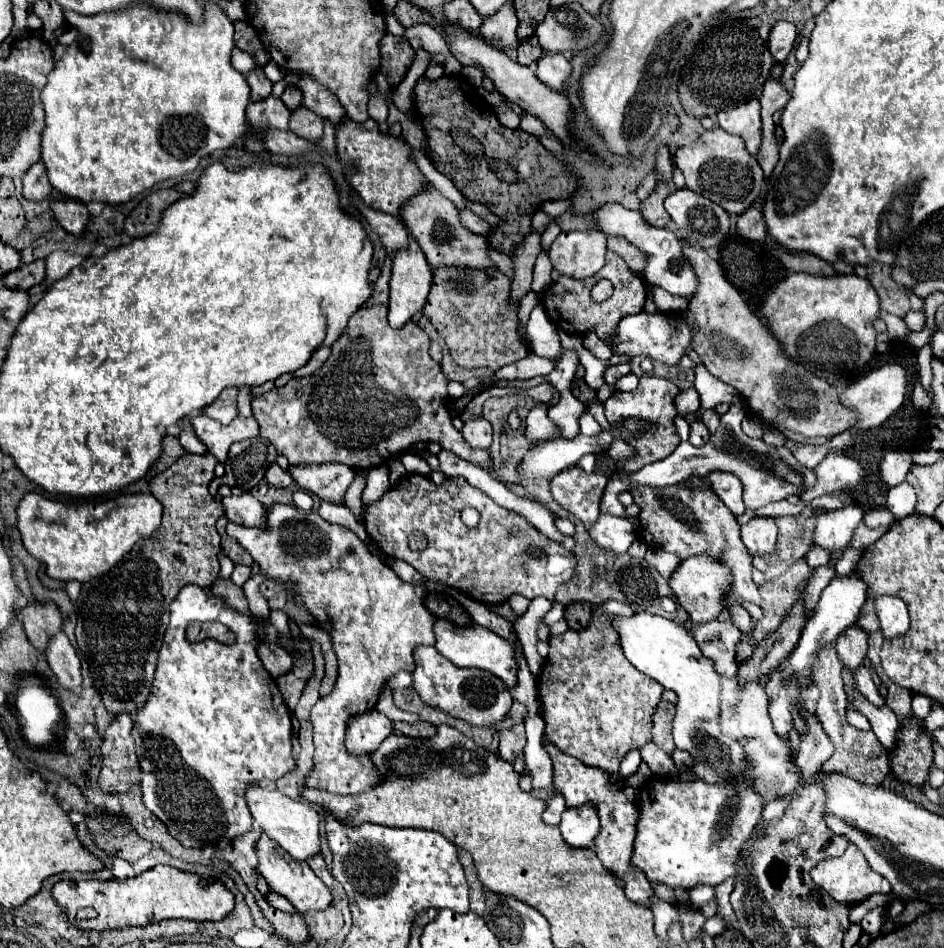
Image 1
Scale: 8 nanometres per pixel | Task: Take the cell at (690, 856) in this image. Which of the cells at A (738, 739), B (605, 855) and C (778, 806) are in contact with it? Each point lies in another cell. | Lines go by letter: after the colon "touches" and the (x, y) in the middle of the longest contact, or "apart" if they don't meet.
A: touches (727, 780)
B: touches (633, 847)
C: touches (761, 811)

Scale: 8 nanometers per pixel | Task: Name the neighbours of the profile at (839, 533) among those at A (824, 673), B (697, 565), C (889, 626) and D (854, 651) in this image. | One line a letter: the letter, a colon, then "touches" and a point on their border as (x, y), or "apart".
A: apart
B: apart
C: apart
D: apart

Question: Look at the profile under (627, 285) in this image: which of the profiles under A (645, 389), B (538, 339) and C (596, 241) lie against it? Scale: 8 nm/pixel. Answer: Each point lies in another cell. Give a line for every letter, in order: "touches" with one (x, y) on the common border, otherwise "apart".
A: apart
B: touches (549, 317)
C: touches (587, 278)

